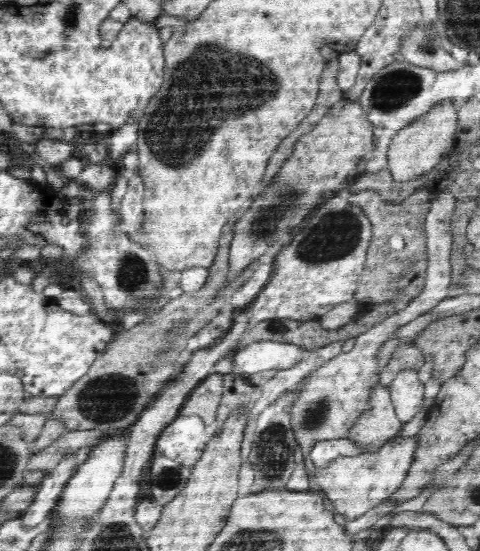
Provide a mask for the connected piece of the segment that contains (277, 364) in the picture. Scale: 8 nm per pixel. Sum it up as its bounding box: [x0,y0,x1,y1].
[228,342,306,374]

